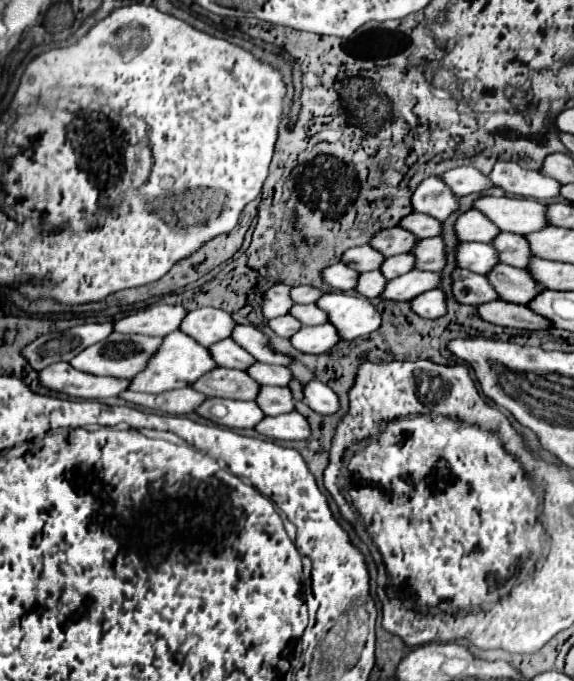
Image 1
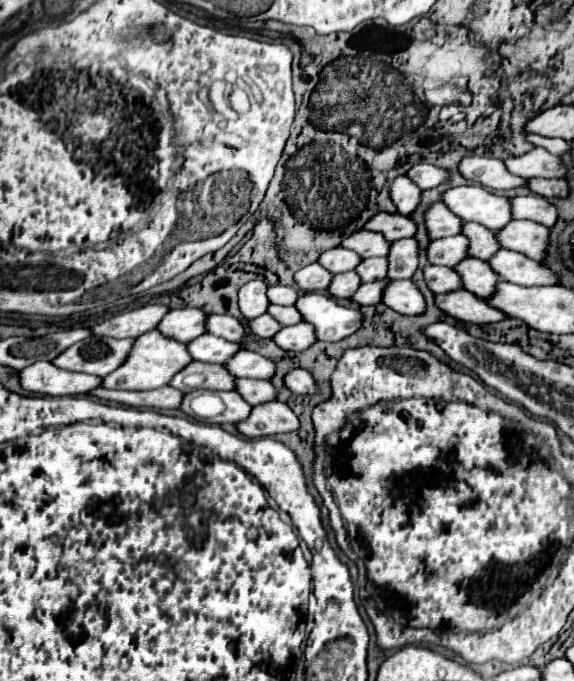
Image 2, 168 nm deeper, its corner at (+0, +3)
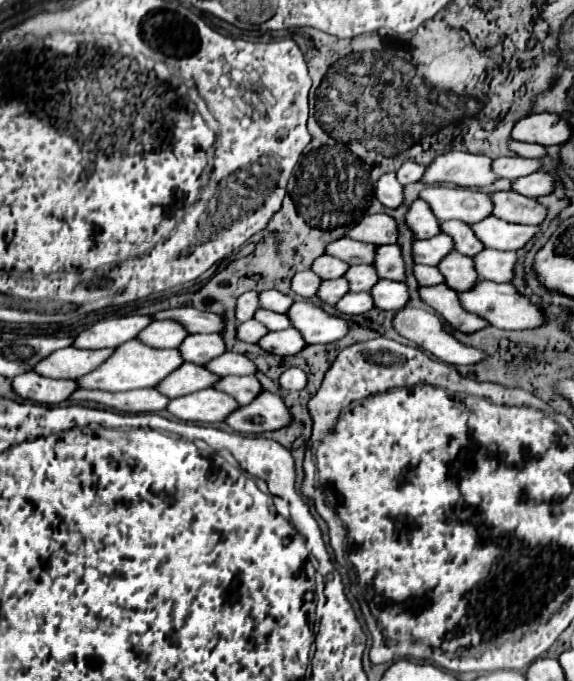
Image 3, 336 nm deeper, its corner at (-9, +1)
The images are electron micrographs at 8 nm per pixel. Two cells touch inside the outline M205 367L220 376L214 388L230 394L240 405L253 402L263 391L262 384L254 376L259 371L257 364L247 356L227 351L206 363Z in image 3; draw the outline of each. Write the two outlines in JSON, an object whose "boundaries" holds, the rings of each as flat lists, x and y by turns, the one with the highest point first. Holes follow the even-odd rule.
{"boundaries":[[[227,351,221,354,219,358,213,358,211,362,205,365,210,372,224,376,250,376,255,375,259,369,257,364,247,356,237,352]],[[254,375,220,377,214,388,230,394,240,405,248,405,253,402,253,399,263,391,262,384]]]}

